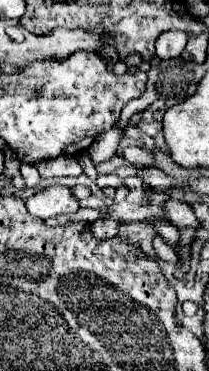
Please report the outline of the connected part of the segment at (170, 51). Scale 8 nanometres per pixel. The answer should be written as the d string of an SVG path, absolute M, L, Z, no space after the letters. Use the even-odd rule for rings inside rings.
M164 32L158 42L156 42L156 56L160 60L172 60L172 58L180 58L184 44L188 42L188 36L184 36L182 32Z

